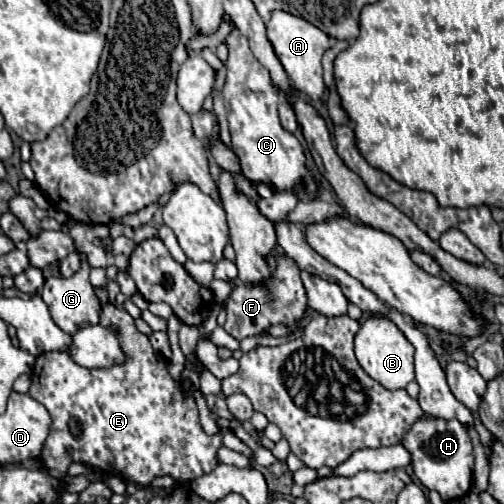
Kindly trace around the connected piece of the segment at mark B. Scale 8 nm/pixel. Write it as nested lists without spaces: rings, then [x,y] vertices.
[[[369,315],[357,335],[355,335],[355,357],[369,377],[381,383],[385,389],[403,389],[409,381],[415,379],[413,371],[413,345],[407,341],[403,331],[383,315]]]

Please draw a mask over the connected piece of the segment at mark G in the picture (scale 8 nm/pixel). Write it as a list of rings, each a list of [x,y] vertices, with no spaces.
[[[81,253],[81,269],[73,277],[47,277],[45,287],[43,287],[43,301],[47,303],[53,321],[57,323],[59,329],[65,333],[73,335],[85,325],[97,325],[99,323],[99,313],[101,313],[101,303],[93,293],[93,285],[89,283],[89,271],[91,265],[87,263],[87,257]]]

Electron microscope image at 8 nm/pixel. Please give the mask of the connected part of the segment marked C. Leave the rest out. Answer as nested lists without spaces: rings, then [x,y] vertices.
[[[233,27],[225,37],[225,45],[229,49],[229,57],[225,61],[227,79],[223,87],[223,99],[227,109],[231,145],[241,159],[245,175],[255,183],[273,183],[277,191],[285,191],[303,179],[307,193],[315,193],[317,185],[313,183],[311,171],[305,167],[305,153],[301,143],[279,123],[279,91],[273,87],[269,71],[255,59],[249,49],[249,41],[239,33],[237,27]]]

